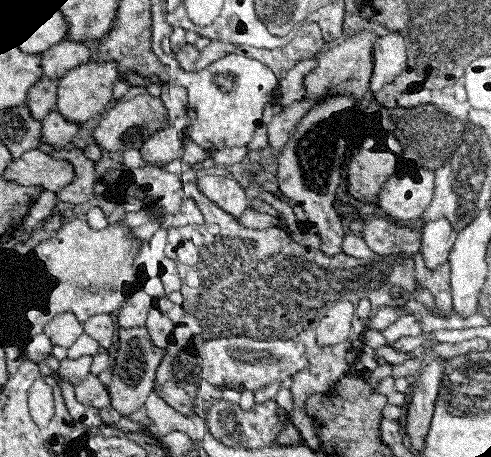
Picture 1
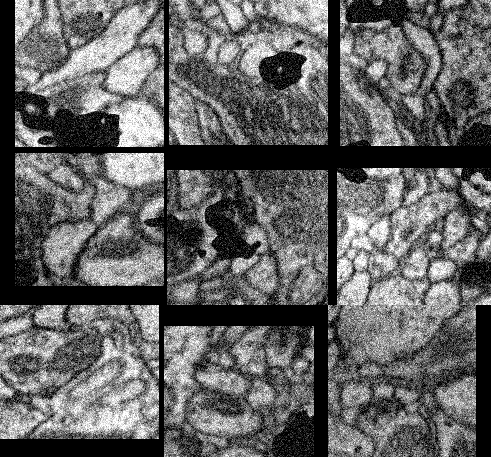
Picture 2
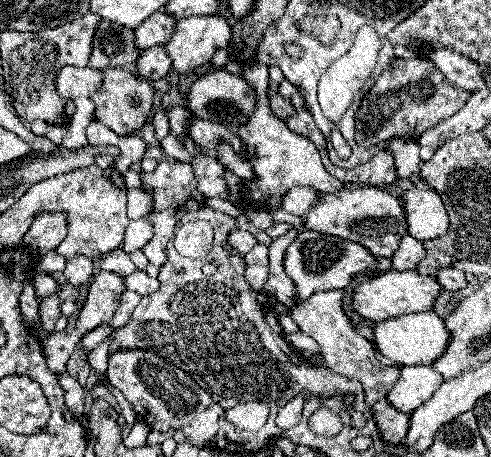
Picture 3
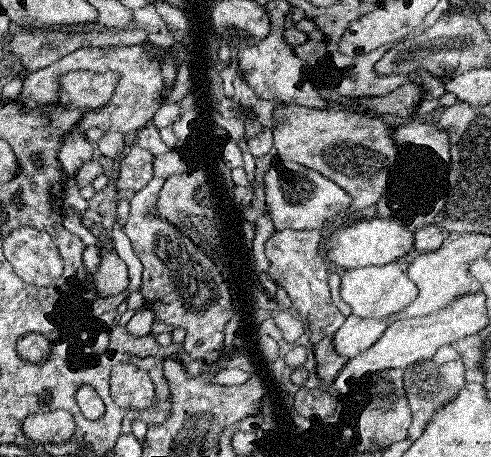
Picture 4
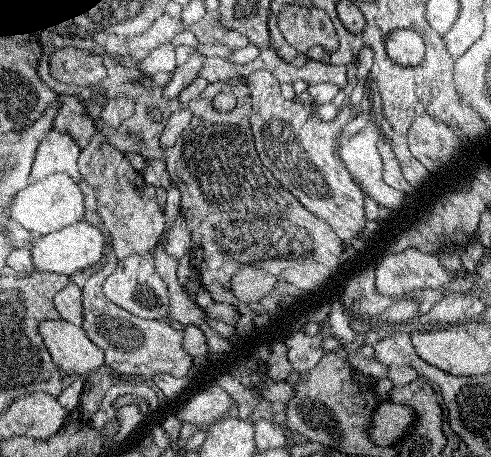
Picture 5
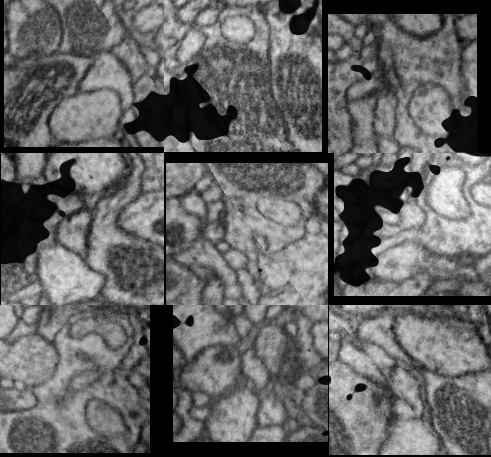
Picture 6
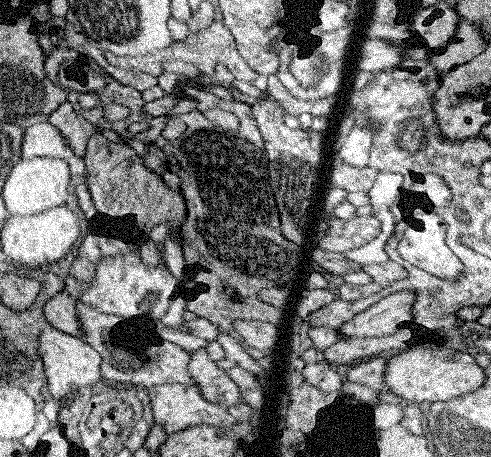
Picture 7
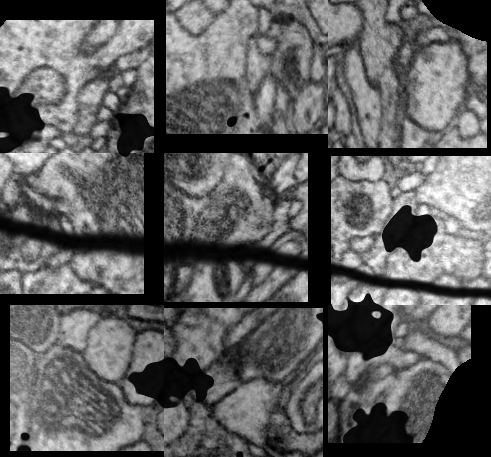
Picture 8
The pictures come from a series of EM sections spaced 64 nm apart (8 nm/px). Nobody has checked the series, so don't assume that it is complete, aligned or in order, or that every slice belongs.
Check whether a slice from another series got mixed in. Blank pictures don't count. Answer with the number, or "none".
none

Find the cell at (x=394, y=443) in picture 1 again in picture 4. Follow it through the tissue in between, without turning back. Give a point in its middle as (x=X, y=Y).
(x=225, y=455)

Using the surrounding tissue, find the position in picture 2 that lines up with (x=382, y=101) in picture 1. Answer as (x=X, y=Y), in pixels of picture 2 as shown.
(x=95, y=206)

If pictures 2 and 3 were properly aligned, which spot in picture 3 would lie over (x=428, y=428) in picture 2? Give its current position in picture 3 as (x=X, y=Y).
(x=13, y=110)

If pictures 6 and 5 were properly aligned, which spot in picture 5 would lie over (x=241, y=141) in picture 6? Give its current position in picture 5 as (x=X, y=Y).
(x=239, y=217)

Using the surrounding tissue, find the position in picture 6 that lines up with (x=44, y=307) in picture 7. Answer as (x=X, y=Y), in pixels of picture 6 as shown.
(x=60, y=229)

